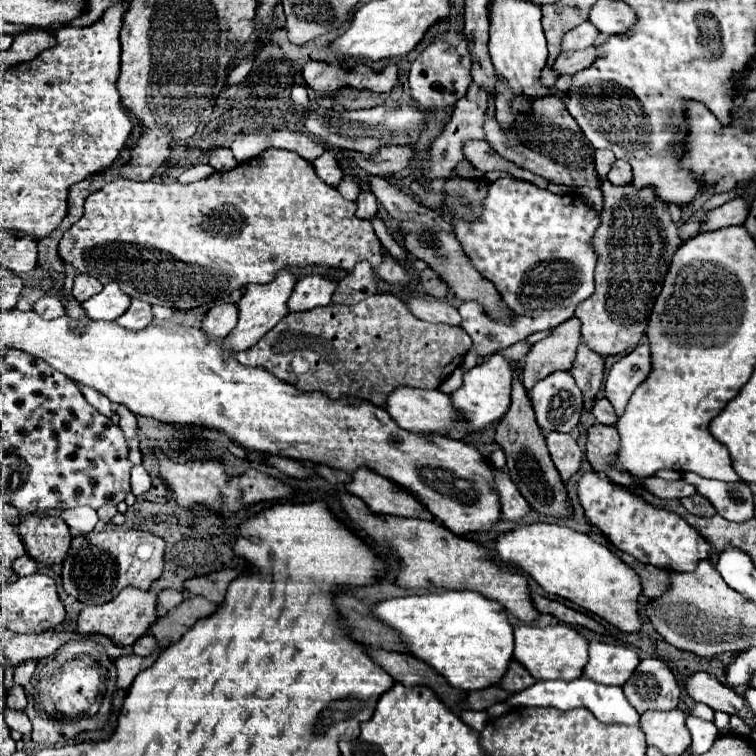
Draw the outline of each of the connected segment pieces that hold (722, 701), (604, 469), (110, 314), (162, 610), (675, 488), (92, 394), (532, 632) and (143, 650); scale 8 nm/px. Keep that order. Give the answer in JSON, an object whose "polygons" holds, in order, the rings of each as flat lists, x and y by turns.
{"polygons":[[[697,671,697,673,685,675,683,683,685,683,685,689,687,689,687,693,693,701,705,703,715,711,725,711,729,715,739,715,749,725,753,725,753,715,745,707,743,699,731,687,719,683,715,677]],[[601,423,593,425,587,431,587,461,591,463,595,473,605,473,613,483,635,487,633,479,627,473,617,473,617,469,609,465,609,461,613,461,617,445,619,445,619,433,613,425,601,425]],[[109,283,95,297,81,301,81,307,91,319,113,321,125,313,125,309,129,307,129,301,131,299,121,291,117,283]],[[173,589,161,591,159,593,159,601,157,601,157,615,159,617,165,617,165,613,169,613,181,601,183,601,183,593,181,591,173,591]],[[649,477,643,479,643,489,649,491,651,495,659,497,659,499,683,499,693,495,693,485,685,483,683,479,679,481,665,481,661,477]],[[81,387,81,391,83,391,83,395,85,395,85,399,89,401,89,405,93,405,101,415,105,415,105,417,113,417,113,407,111,407,111,401,105,397,105,395,101,395,101,393,97,393,95,389,89,389,89,387]],[[555,623,547,627,519,625,513,631,515,651,513,659,519,661,535,679,577,679,587,661,587,639,583,639,575,629,565,623]],[[145,633,143,637,139,637,133,645,133,653,135,655,149,655,153,649,157,647,157,639,151,633]]]}

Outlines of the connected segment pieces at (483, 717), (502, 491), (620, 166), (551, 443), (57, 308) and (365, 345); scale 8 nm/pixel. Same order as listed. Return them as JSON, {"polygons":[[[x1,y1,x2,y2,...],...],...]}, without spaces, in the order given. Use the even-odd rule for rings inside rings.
{"polygons":[[[463,711,461,713,461,721,465,725,469,725,471,729,481,731,483,725,485,725,485,721,487,721,487,711]],[[493,467,493,475,495,475,495,491,499,495,501,501,501,513,505,519,509,521,517,521,521,517,525,517,529,513,529,503,523,499,523,495,517,491,515,483,511,481,511,477,507,475,505,469,497,469]],[[617,159,617,161,613,163,607,179,609,179,613,185,625,185,625,183,629,183,629,181,633,179,631,169,629,169,629,163,623,161,623,159]],[[549,433,547,435,547,447,551,453,551,459,561,475,563,481,567,481,573,473,579,471,581,467,581,449,573,435,567,433]],[[43,295,35,305,33,309,45,317,45,319,57,319,61,315,65,315,65,303,61,297,57,295]],[[375,293,357,305,331,303,327,307,315,307,301,313,287,313,253,347,237,351,235,357,243,365,265,367,285,381,293,381,291,361,295,357,303,357,311,367,305,375,293,381,297,389,319,389,329,393,333,399,339,395,355,395,383,407,385,397,397,385,437,389,445,377,461,367,469,347,471,337,461,327,455,327,453,331,451,325,421,321,413,317,395,295],[345,309,357,309,359,313,345,313]]]}

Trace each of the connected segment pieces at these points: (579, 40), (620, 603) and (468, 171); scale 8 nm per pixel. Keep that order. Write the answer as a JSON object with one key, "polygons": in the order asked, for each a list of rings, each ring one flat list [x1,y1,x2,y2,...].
{"polygons":[[[581,23,561,39,561,51,583,51,599,41,599,31,591,23]],[[529,523,529,525,517,525,513,531,501,533,497,535,495,543,495,551,499,555,499,559,505,565,511,565,523,573,527,573,529,577,533,577,545,593,569,599,573,603,577,603,579,607,583,607,585,611,591,611,599,617,603,617,605,621,609,621,611,625,619,627,621,631,633,633,639,631,641,621,639,621,639,607,637,607,637,599,641,595,641,583,637,581,637,573,633,573,633,569,629,569,629,565,625,565,619,557,615,557,603,543,597,543,593,537,573,531,565,525,557,525,557,523]],[[463,159,455,167,455,177,459,177,459,179,475,179,475,167,467,159]]]}

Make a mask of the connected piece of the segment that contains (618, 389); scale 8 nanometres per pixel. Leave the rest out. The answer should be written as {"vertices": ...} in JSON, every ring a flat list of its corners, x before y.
{"vertices":[[649,343,637,345,631,353,621,357,609,371,605,381,605,397,615,407,617,415,623,415,629,397,651,373,651,349]]}

